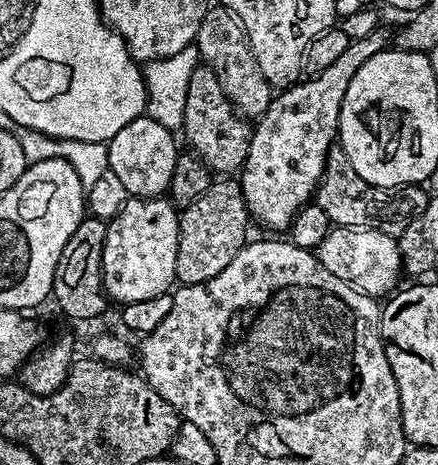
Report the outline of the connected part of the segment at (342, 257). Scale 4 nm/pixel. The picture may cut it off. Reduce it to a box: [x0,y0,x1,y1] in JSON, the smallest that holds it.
[318,226,402,297]

